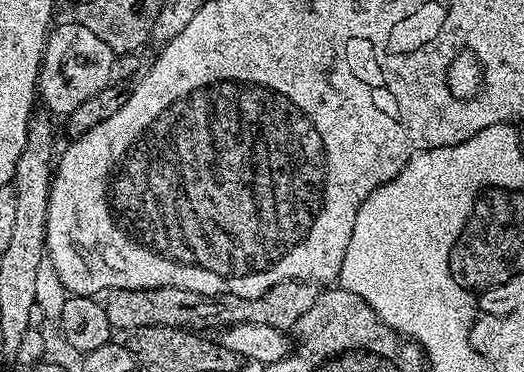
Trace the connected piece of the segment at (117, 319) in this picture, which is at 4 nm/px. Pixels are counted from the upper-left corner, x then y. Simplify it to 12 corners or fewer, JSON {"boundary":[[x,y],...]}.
{"boundary":[[306,280],[253,298],[180,288],[113,288],[112,329],[238,324],[282,332],[313,307]]}

